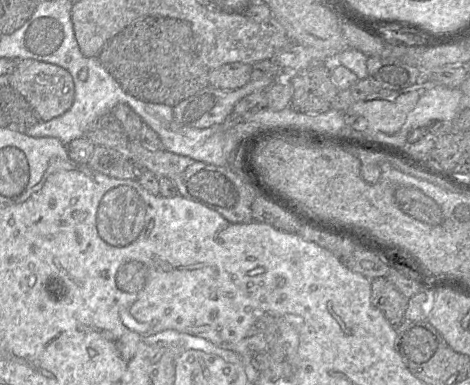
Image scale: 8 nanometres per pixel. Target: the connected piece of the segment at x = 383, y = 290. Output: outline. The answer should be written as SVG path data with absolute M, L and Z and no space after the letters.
M385 277L371 280L371 303L392 326L403 322L408 300Z

